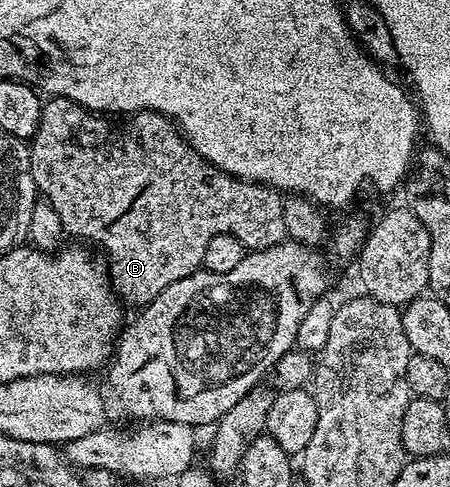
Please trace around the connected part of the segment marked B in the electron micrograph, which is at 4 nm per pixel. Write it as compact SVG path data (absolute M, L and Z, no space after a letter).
M51 96L43 102L39 127L29 140L29 149L31 152L31 175L35 181L36 191L42 197L47 198L49 204L53 204L57 216L61 216L64 231L70 237L71 234L75 237L72 239L82 240L92 247L103 245L103 250L107 253L105 266L109 271L111 285L115 293L119 295L124 303L130 304L132 302L135 308L146 306L161 292L165 292L165 288L169 288L169 284L194 274L196 270L200 269L205 256L205 244L209 244L209 240L213 240L213 236L221 236L222 234L239 236L241 244L246 246L248 251L252 251L258 250L264 245L265 239L259 235L263 230L263 226L267 230L275 229L279 236L286 235L284 213L282 211L284 195L280 191L276 190L274 186L262 186L260 182L247 182L244 178L235 178L231 174L225 173L224 170L217 169L212 162L206 162L191 147L191 143L183 137L179 127L164 114L157 114L154 110L141 110L137 114L120 118L100 116L98 113L86 110L84 106L78 106L73 100L62 96Z

